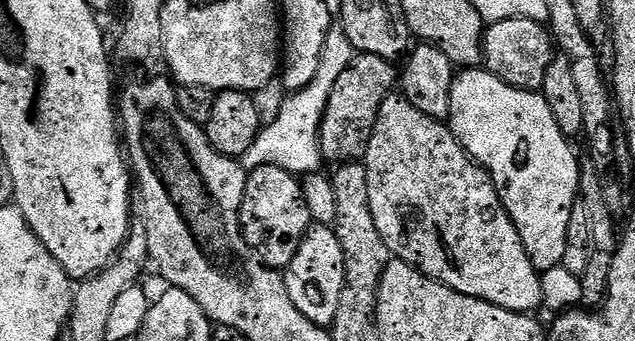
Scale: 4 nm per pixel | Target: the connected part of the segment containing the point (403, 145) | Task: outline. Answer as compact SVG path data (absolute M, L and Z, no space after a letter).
M392 93L378 112L378 120L372 129L368 151L364 154L362 161L370 184L370 212L374 212L374 224L378 224L378 232L393 259L415 266L428 278L444 282L450 288L454 288L466 296L481 298L483 302L501 306L510 312L532 314L536 312L536 309L541 309L544 306L542 284L540 283L541 271L534 268L534 264L522 244L522 236L518 236L518 228L514 228L514 224L498 196L496 185L492 182L488 171L468 157L468 153L460 146L460 141L452 135L451 129L441 119L426 116L426 112L418 112L418 108L414 108L414 104L410 104L399 93Z

